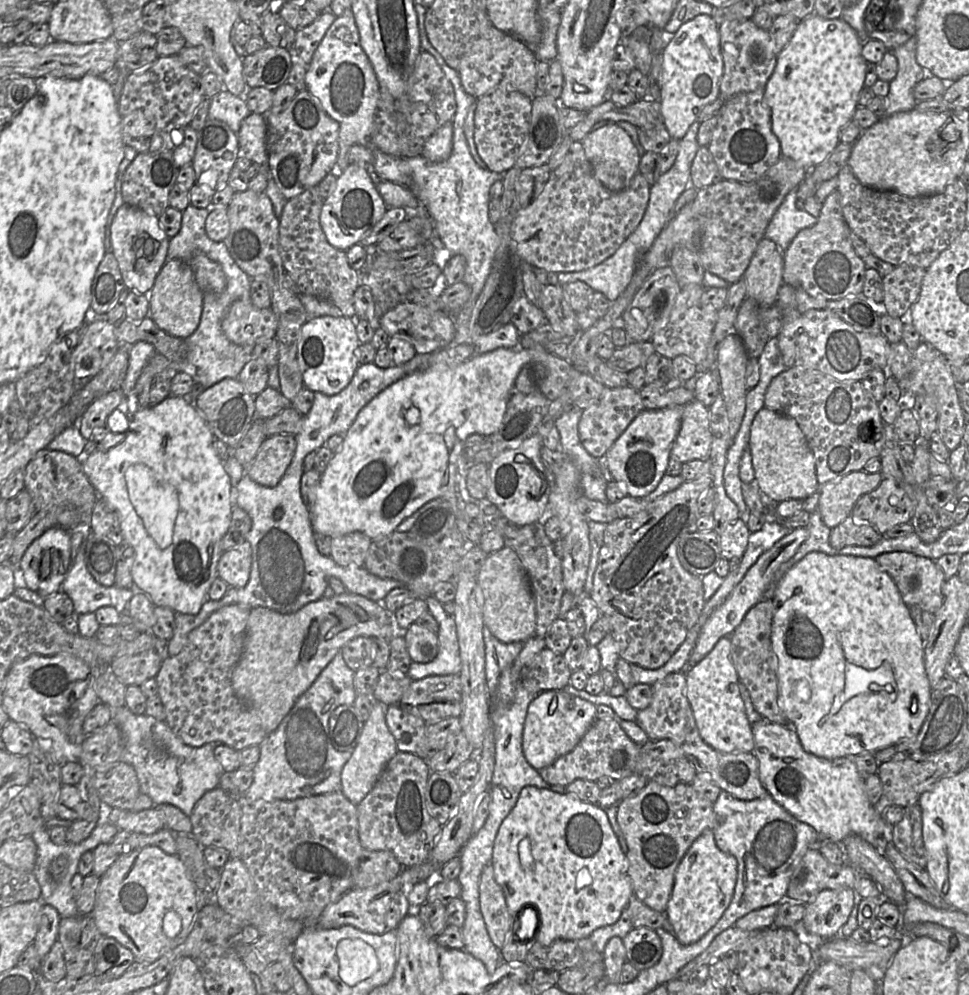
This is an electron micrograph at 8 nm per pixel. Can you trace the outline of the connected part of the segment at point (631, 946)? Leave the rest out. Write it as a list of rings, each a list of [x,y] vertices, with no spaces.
[[[634,927],[622,941],[626,949],[626,961],[638,971],[654,966],[661,959],[661,939],[653,929]]]

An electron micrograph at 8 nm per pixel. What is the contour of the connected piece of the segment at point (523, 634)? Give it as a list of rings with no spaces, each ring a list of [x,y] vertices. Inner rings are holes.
[[[504,547],[490,554],[478,575],[484,596],[483,620],[503,643],[526,642],[536,636],[536,605],[527,573],[513,548]]]

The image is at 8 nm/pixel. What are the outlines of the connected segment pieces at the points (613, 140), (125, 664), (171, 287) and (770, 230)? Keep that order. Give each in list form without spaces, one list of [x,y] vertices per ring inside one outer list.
[[[608,122],[592,129],[581,141],[585,155],[595,178],[608,190],[619,192],[626,189],[633,177],[639,173],[640,156],[629,134],[617,123]]]
[[[147,650],[135,655],[115,657],[110,670],[116,678],[128,686],[140,686],[144,681],[155,678],[160,671],[162,659],[154,650]]]
[[[171,259],[158,273],[149,297],[149,315],[169,335],[185,339],[197,329],[203,310],[204,293],[197,285],[189,262]]]
[[[800,184],[786,195],[765,232],[765,237],[773,241],[782,252],[789,247],[801,230],[810,228],[817,222],[817,218],[806,211],[797,209],[796,203],[799,200],[797,189],[799,186]]]

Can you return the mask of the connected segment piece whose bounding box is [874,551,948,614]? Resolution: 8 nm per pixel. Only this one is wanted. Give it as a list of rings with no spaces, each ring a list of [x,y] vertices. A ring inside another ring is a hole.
[[[898,551],[882,553],[874,559],[893,579],[907,607],[918,605],[935,614],[943,601],[942,587],[948,580],[935,561],[909,552]]]

